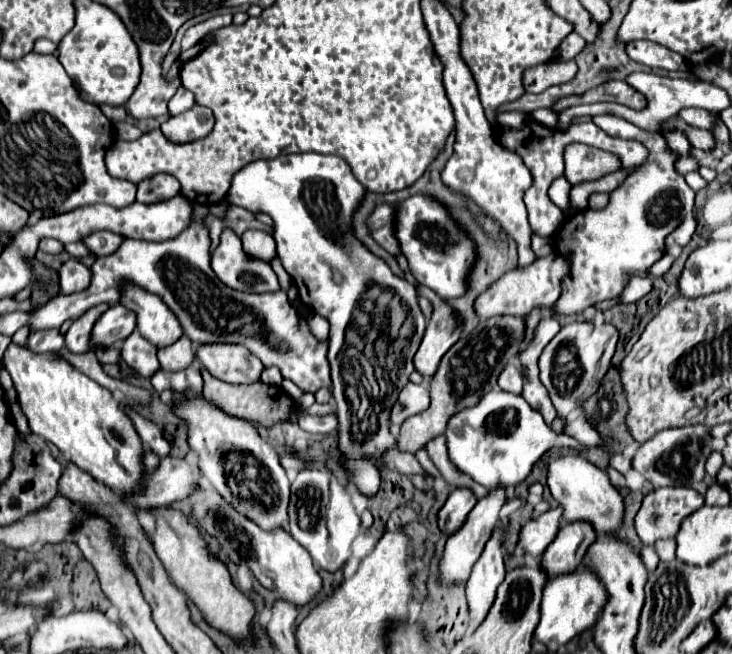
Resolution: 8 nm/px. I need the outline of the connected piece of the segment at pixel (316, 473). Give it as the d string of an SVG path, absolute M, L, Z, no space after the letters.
M316 465L312 468L307 468L298 472L298 476L294 478L292 482L292 496L290 496L290 508L288 508L288 514L290 514L290 534L296 542L300 542L312 556L314 564L326 572L336 572L340 570L352 556L352 542L354 538L360 534L360 518L352 506L352 500L346 492L344 486L340 486L340 481L330 472L325 466Z

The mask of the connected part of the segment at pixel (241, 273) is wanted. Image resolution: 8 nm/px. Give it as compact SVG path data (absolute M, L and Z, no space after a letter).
M224 230L222 238L220 238L220 246L214 250L212 254L212 270L216 272L216 276L230 288L234 290L242 290L242 292L276 292L280 290L278 278L274 274L274 270L270 268L268 262L258 260L248 256L242 250L242 242L240 238L232 232L232 230Z

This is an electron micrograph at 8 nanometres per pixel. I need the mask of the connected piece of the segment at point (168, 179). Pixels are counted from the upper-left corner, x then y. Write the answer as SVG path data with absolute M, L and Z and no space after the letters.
M156 174L138 184L138 202L154 204L168 200L180 192L180 182L170 174Z

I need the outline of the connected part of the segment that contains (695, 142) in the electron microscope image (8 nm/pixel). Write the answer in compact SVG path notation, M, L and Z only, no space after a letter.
M674 116L674 120L668 120L668 130L680 130L688 138L688 142L698 150L712 150L716 146L716 138L712 132L694 128L684 120L680 120L678 116Z

